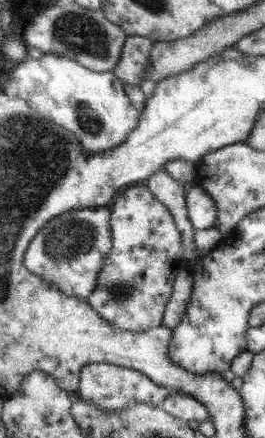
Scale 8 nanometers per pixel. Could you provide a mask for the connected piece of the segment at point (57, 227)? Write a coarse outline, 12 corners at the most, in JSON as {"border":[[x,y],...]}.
{"border":[[109,206],[52,217],[24,266],[88,299],[111,249]]}

